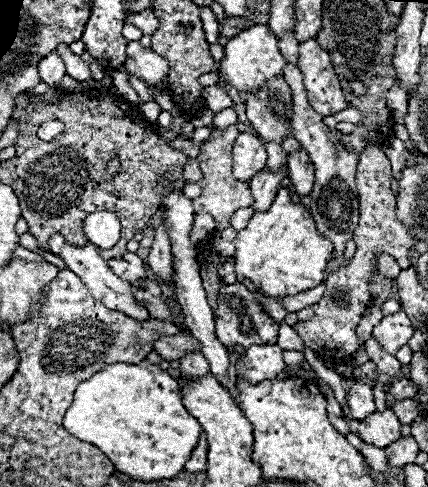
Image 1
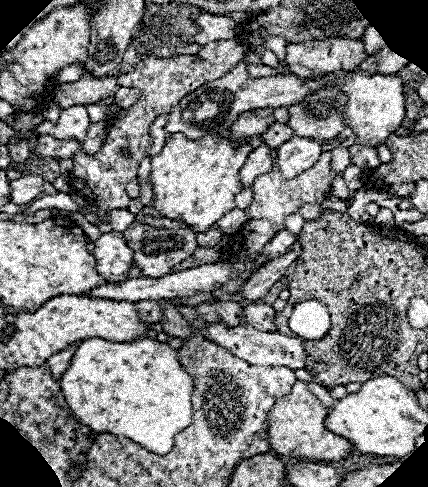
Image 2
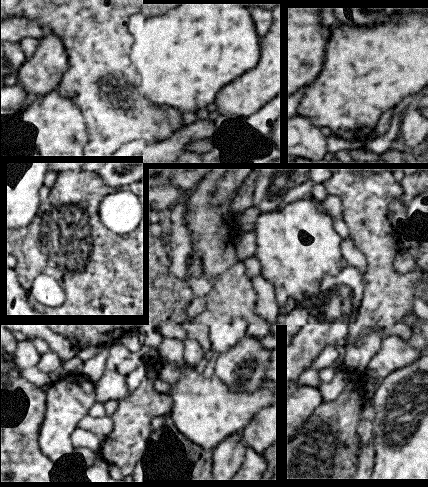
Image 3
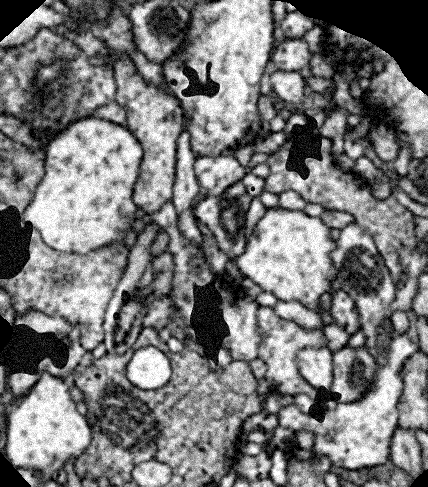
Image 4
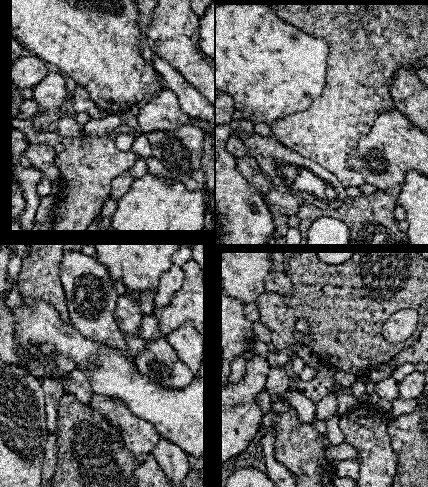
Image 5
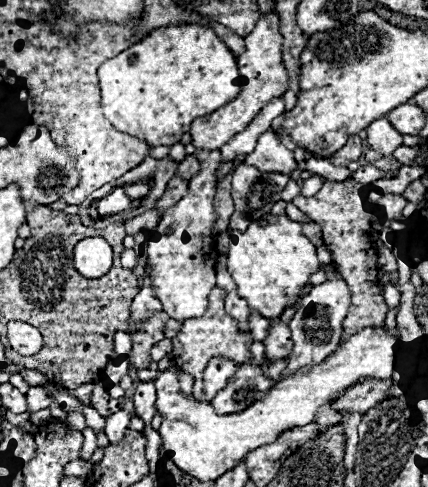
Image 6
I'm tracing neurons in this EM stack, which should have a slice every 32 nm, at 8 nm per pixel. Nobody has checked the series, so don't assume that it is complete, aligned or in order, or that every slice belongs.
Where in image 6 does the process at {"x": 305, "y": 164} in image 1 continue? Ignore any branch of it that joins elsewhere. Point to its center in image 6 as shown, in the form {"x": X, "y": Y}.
{"x": 278, "y": 345}

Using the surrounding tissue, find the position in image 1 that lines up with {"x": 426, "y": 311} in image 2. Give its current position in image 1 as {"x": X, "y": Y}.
{"x": 49, "y": 125}

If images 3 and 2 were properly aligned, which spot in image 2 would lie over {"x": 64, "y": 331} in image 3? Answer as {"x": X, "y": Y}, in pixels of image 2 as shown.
{"x": 425, "y": 271}

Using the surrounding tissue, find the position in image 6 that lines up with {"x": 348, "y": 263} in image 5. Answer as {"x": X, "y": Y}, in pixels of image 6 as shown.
{"x": 78, "y": 278}

